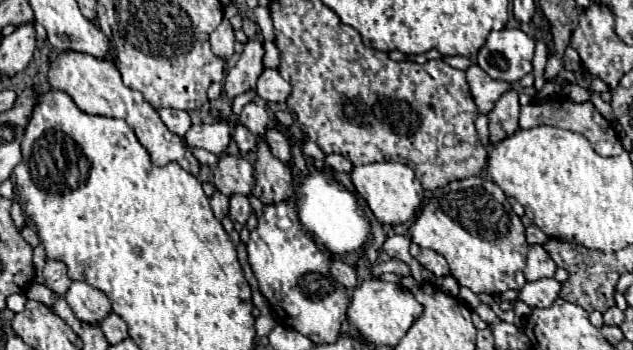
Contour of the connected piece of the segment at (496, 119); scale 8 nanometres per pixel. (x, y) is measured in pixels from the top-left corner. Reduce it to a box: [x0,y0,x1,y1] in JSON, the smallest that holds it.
[487,88,519,142]

